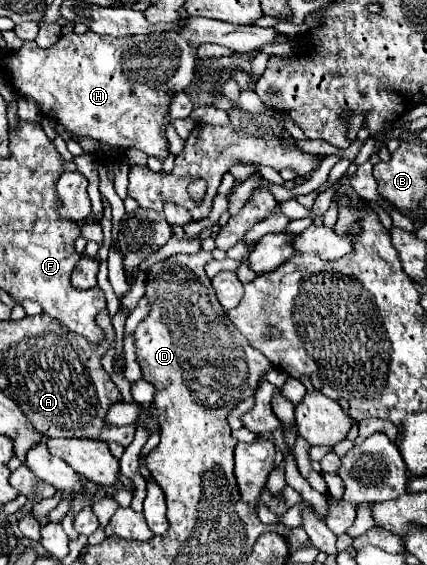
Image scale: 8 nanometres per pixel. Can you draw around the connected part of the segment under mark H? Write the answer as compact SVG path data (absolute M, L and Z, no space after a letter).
M185 18L181 30L155 32L147 36L129 36L129 38L107 38L99 36L91 30L85 34L67 34L61 36L53 46L39 48L35 42L25 42L19 50L19 74L17 74L17 90L21 96L33 98L43 114L55 118L71 136L93 138L109 148L137 148L147 156L155 156L159 160L167 158L167 136L165 128L169 120L165 118L169 112L171 98L185 90L195 78L197 48L201 44L221 44L231 48L233 52L253 52L267 44L271 44L279 34L273 28L259 26L237 26L219 20L207 18Z

